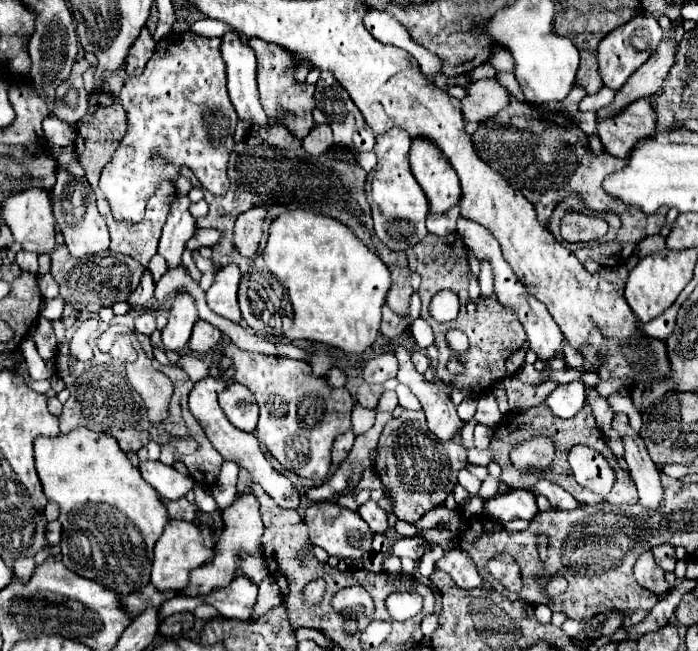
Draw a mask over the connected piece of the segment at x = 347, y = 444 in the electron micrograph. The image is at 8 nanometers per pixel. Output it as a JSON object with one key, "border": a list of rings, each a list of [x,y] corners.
{"border":[[[346,432],[346,434],[336,438],[334,448],[332,448],[332,462],[334,462],[334,466],[340,466],[348,458],[348,454],[352,450],[352,444],[354,444],[352,432]]]}

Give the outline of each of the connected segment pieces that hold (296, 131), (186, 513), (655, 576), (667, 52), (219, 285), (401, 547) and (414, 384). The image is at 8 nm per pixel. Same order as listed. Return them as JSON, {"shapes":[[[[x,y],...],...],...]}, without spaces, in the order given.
{"shapes":[[[[250,38],[248,44],[256,52],[256,58],[258,58],[258,88],[260,88],[260,100],[262,100],[264,112],[268,116],[274,116],[276,108],[280,108],[280,106],[286,108],[288,112],[294,112],[294,116],[286,120],[286,126],[288,126],[288,130],[292,130],[292,134],[296,138],[306,138],[314,126],[314,120],[310,114],[314,108],[314,86],[294,82],[294,78],[292,78],[294,68],[296,68],[294,60],[280,46],[268,44],[260,38]]],[[[182,498],[178,502],[170,502],[170,500],[162,500],[166,504],[166,510],[170,514],[170,518],[180,518],[180,520],[196,520],[196,512],[192,508],[192,504]]],[[[650,550],[640,554],[640,558],[634,566],[634,578],[642,588],[646,588],[654,594],[664,594],[668,588],[668,582],[664,580],[664,570],[656,564]]],[[[670,24],[670,28],[666,30],[666,34],[660,40],[660,50],[656,50],[652,60],[644,62],[644,66],[640,66],[640,70],[636,70],[636,74],[632,74],[632,78],[628,78],[628,82],[624,84],[624,90],[616,92],[614,102],[608,108],[602,108],[598,112],[598,118],[616,114],[630,102],[634,102],[638,98],[650,98],[654,92],[658,92],[674,64],[678,42],[680,42],[680,28]]],[[[228,264],[222,266],[216,272],[214,284],[210,286],[210,290],[206,292],[206,300],[212,312],[232,320],[232,322],[240,322],[240,308],[238,308],[238,300],[236,300],[236,290],[238,290],[238,282],[240,282],[240,270],[236,264]]],[[[414,536],[414,538],[402,538],[402,540],[396,540],[396,544],[392,546],[392,554],[398,556],[398,558],[412,558],[412,560],[420,560],[422,554],[424,554],[424,546],[426,542],[420,538],[420,536]]],[[[396,346],[394,356],[400,362],[398,382],[406,384],[412,394],[420,400],[422,410],[426,412],[428,428],[440,438],[450,440],[466,422],[462,422],[456,414],[456,406],[452,404],[448,392],[450,388],[442,382],[428,382],[412,364],[410,352],[404,346]]]]}

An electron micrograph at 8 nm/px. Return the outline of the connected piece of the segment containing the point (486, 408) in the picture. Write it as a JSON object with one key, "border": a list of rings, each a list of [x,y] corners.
{"border":[[[492,393],[481,396],[481,405],[477,407],[475,420],[479,424],[494,427],[502,421],[502,415]]]}

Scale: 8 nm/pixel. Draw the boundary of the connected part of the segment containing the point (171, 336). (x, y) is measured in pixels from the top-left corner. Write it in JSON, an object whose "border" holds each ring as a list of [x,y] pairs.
{"border":[[[174,294],[168,324],[162,330],[162,342],[166,344],[166,348],[174,352],[182,350],[190,338],[196,320],[198,320],[198,310],[194,298],[190,294]]]}

